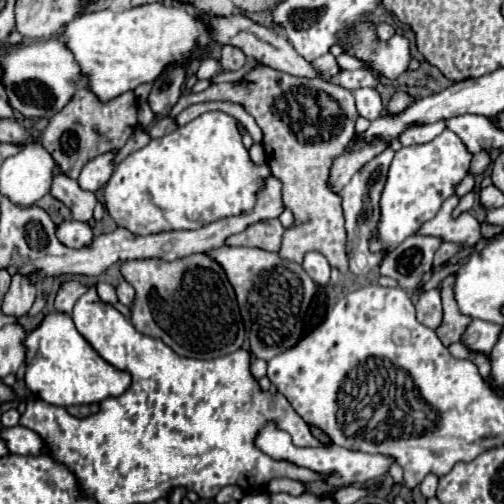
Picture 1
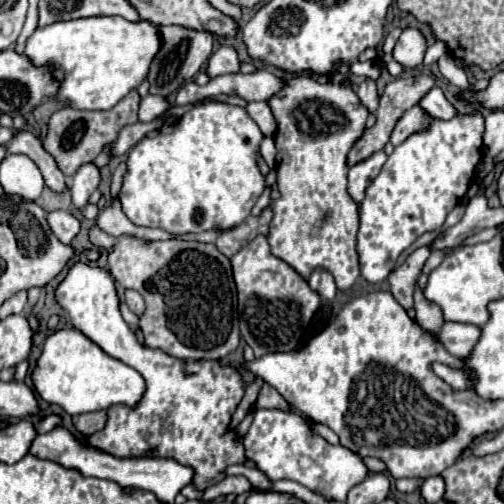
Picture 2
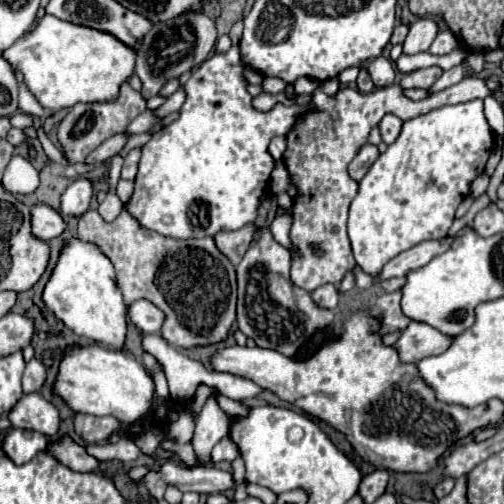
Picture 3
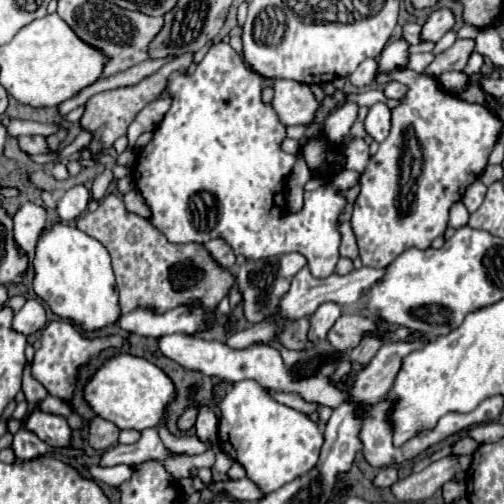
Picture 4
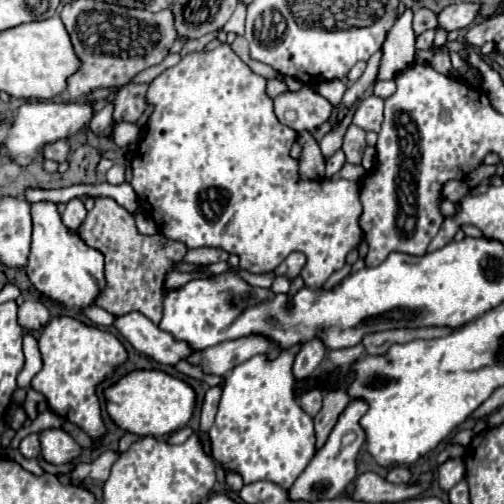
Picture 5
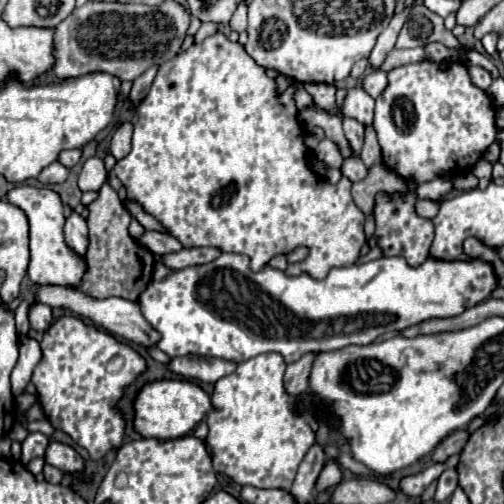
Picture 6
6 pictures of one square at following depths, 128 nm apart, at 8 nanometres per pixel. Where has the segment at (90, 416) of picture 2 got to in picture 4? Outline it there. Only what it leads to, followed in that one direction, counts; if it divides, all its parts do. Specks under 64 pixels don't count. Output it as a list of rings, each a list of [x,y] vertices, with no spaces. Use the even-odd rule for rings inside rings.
[[[94,416],[88,422],[88,444],[96,450],[108,450],[114,444],[118,444],[118,434],[120,434],[120,428],[116,428],[116,424],[100,416]]]

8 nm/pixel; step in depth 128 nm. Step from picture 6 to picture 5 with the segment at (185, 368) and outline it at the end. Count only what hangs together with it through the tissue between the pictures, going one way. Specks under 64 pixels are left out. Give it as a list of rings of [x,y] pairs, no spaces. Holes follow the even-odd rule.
[[[244,336],[244,340],[226,340],[224,344],[206,348],[204,352],[194,352],[188,362],[202,366],[210,374],[224,376],[254,354],[266,354],[266,350],[270,350],[270,344],[264,336]]]

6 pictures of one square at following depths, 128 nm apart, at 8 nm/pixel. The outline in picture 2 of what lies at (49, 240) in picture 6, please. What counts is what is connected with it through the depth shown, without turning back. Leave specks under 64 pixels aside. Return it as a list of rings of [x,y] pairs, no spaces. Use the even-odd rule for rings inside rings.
[[[82,262],[74,264],[70,268],[68,276],[64,278],[64,282],[58,286],[56,300],[68,312],[74,328],[78,328],[84,336],[88,336],[94,344],[98,344],[108,356],[132,366],[146,380],[146,390],[144,390],[144,396],[140,398],[140,402],[132,408],[128,408],[124,404],[110,406],[106,426],[100,432],[84,436],[86,444],[92,444],[92,448],[100,448],[102,452],[108,452],[112,456],[164,456],[164,458],[176,460],[178,464],[188,464],[196,472],[196,480],[192,480],[192,486],[196,486],[196,490],[200,490],[200,492],[222,482],[226,478],[228,466],[248,462],[248,458],[244,456],[242,438],[238,438],[236,430],[230,428],[232,414],[236,412],[236,408],[244,396],[242,372],[236,366],[226,366],[216,360],[184,362],[174,356],[168,356],[166,352],[162,352],[158,348],[142,346],[118,310],[120,300],[114,290],[112,276],[98,266],[82,264]]]

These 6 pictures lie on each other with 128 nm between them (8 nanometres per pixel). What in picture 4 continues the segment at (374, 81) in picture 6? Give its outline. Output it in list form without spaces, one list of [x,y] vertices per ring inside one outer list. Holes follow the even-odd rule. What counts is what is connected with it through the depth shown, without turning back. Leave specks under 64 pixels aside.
[[[390,82],[384,88],[384,94],[388,98],[402,98],[402,96],[406,96],[406,92],[408,92],[408,88],[404,88],[404,84],[400,84],[400,82]]]

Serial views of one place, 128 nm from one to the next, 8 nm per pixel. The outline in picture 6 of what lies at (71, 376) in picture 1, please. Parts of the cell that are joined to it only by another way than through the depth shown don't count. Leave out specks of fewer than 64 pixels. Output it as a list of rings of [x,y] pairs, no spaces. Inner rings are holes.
[[[184,380],[146,382],[134,398],[134,430],[144,438],[170,440],[186,436],[208,414],[210,396],[198,386]]]

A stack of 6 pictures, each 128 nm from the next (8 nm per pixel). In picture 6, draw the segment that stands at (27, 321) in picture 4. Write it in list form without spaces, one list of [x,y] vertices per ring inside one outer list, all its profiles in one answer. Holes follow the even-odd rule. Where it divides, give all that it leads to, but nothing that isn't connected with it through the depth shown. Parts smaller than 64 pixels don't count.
[[[34,304],[28,310],[28,318],[30,318],[30,326],[34,330],[44,332],[50,326],[50,322],[52,322],[52,308],[48,304]]]

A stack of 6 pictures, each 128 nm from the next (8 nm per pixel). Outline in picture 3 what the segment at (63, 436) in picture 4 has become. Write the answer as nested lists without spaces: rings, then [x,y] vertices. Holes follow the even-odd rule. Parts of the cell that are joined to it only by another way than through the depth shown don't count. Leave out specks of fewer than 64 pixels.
[[[36,392],[22,394],[22,398],[8,412],[8,418],[16,428],[36,430],[40,434],[50,434],[50,436],[58,434],[58,424],[60,424],[58,410]]]

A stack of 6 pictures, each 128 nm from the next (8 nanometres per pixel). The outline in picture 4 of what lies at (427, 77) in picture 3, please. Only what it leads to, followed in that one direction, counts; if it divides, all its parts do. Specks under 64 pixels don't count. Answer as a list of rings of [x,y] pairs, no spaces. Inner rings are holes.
[[[456,40],[452,48],[448,48],[446,52],[438,54],[434,58],[434,62],[422,72],[426,76],[436,76],[436,80],[450,70],[462,70],[470,58],[470,54],[474,52],[474,40]]]

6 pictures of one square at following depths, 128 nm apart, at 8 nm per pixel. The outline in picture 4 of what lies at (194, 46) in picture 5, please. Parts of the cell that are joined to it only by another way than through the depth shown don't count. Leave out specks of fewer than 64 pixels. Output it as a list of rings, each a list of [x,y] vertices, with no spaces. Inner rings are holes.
[[[184,54],[168,64],[164,64],[156,74],[144,78],[140,84],[136,86],[128,86],[128,88],[116,88],[116,90],[106,90],[100,94],[94,94],[92,98],[88,98],[88,102],[84,104],[84,114],[80,118],[80,126],[82,130],[92,134],[90,140],[90,152],[98,154],[108,150],[120,136],[126,134],[130,122],[136,118],[136,114],[150,102],[158,100],[166,90],[168,90],[168,78],[172,72],[186,72],[192,66],[192,54]]]

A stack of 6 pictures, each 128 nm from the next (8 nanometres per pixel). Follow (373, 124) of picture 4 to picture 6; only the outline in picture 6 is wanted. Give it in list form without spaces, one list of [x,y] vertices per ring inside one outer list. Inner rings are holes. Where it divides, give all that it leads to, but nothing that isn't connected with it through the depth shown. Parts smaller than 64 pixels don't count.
[[[350,88],[344,100],[344,116],[370,126],[374,116],[374,98],[368,96],[362,88]]]

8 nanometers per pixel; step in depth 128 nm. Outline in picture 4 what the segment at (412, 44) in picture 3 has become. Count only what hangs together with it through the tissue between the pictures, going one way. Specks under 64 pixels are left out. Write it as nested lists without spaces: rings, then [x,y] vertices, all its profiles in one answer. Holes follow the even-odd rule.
[[[434,10],[422,26],[420,40],[422,42],[438,42],[450,28],[454,26],[454,14],[450,10]]]

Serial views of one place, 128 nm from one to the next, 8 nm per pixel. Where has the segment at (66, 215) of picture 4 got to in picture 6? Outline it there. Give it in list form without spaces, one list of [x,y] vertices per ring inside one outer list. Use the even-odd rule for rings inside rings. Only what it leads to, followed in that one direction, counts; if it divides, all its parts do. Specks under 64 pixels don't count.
[[[72,210],[72,214],[66,218],[64,224],[64,236],[66,236],[66,244],[80,256],[86,254],[88,248],[88,226],[84,216],[80,216],[78,212]]]

